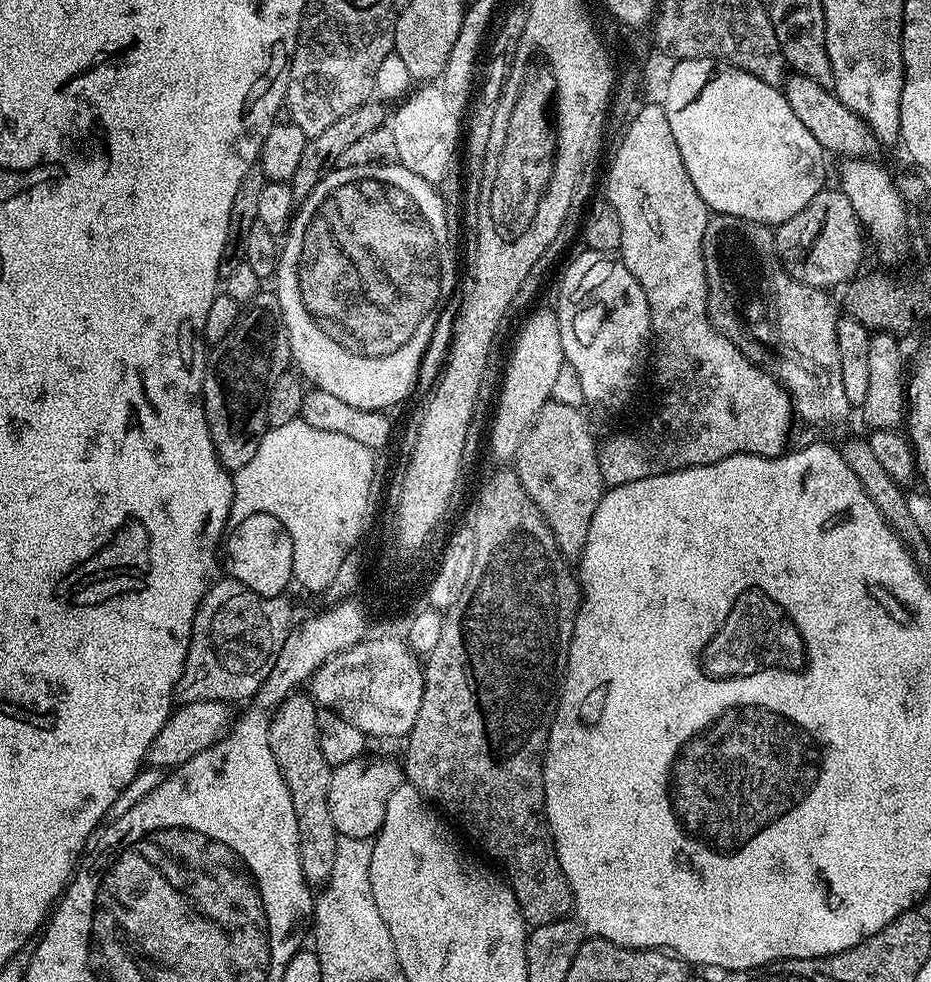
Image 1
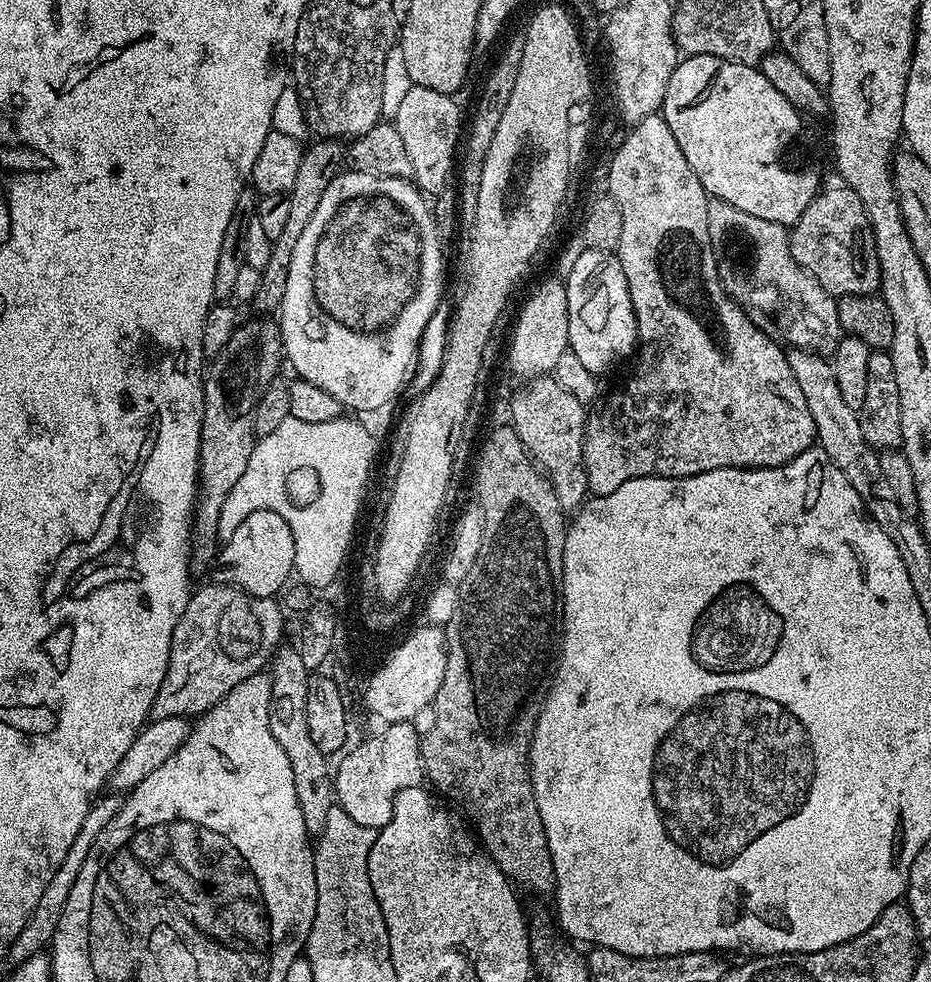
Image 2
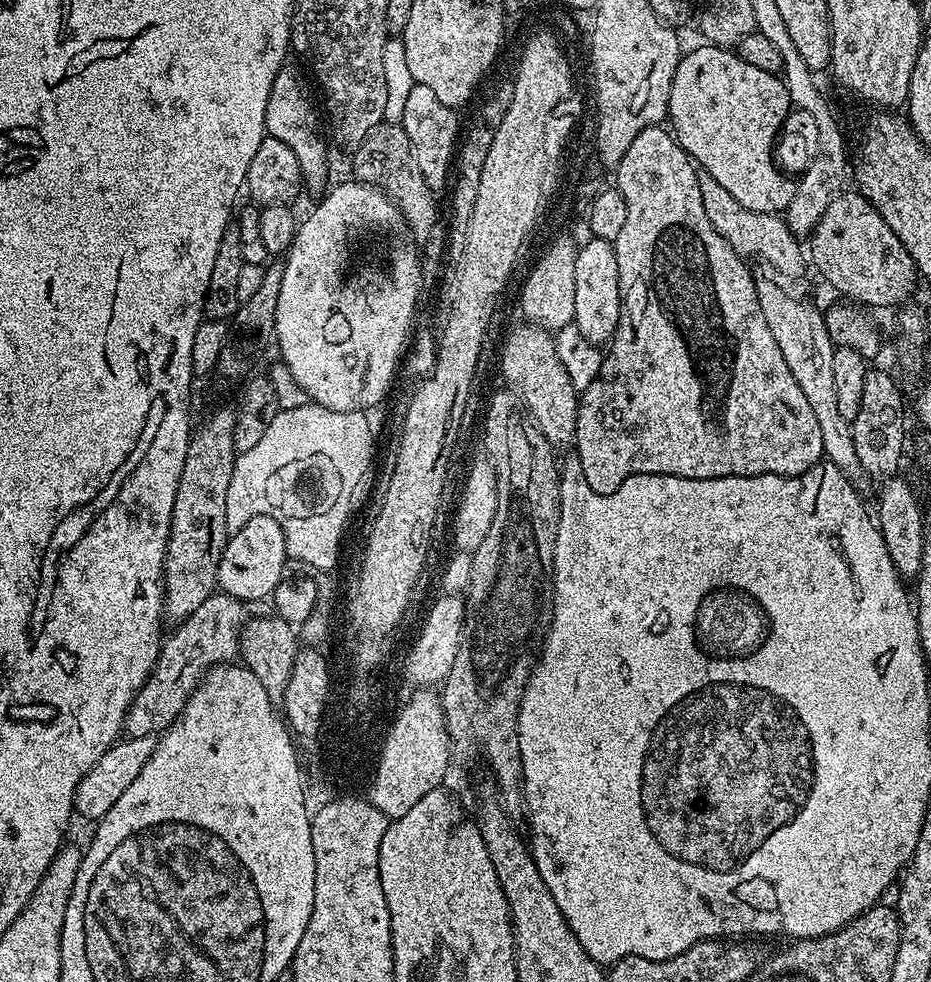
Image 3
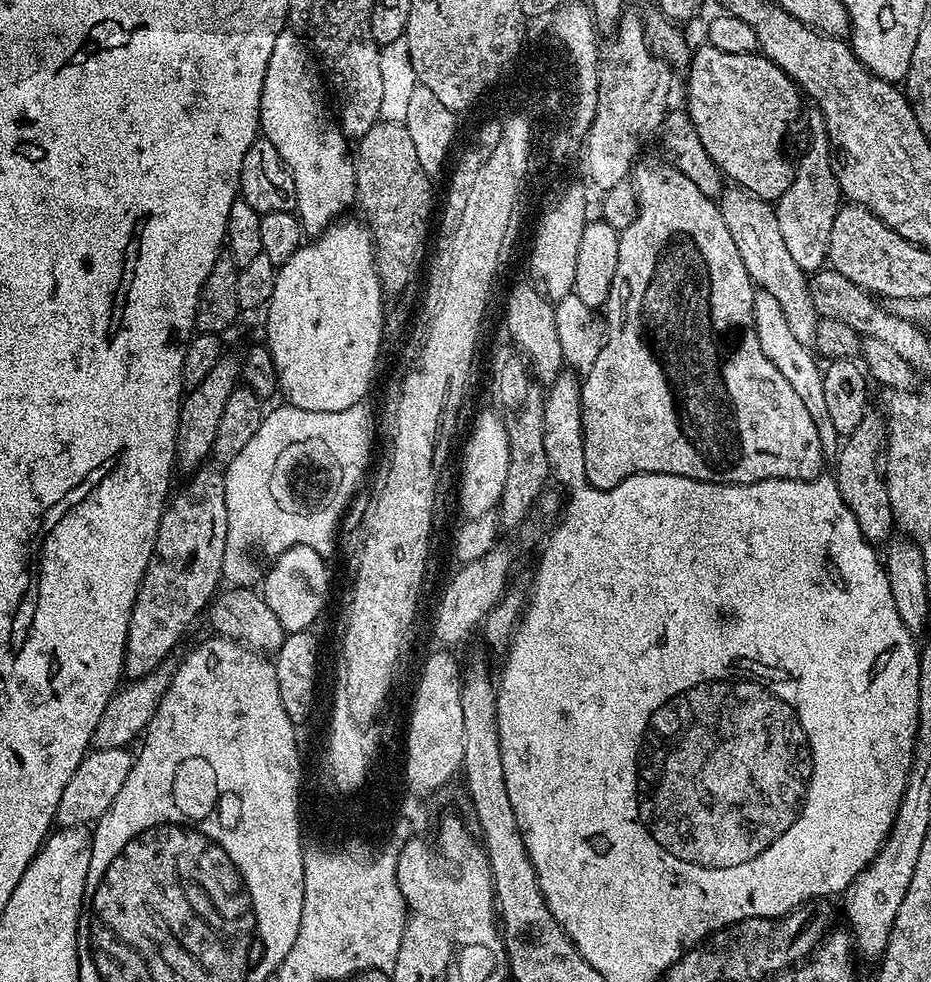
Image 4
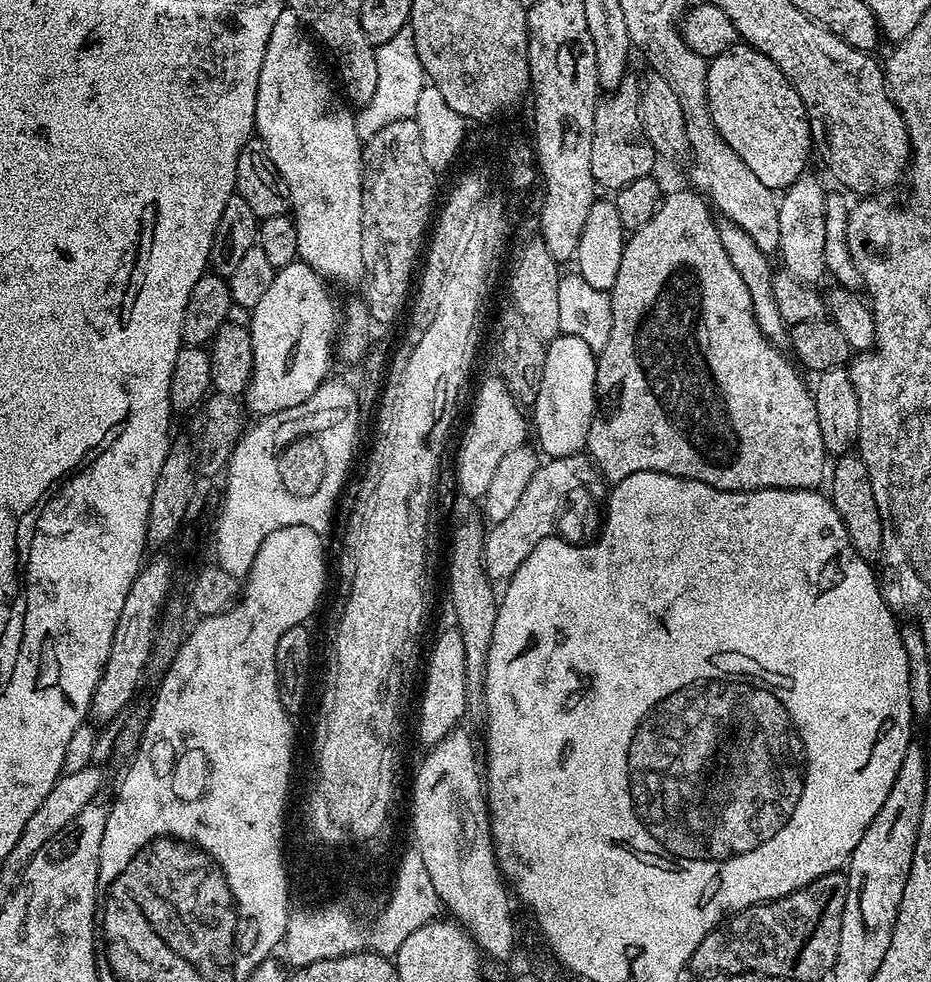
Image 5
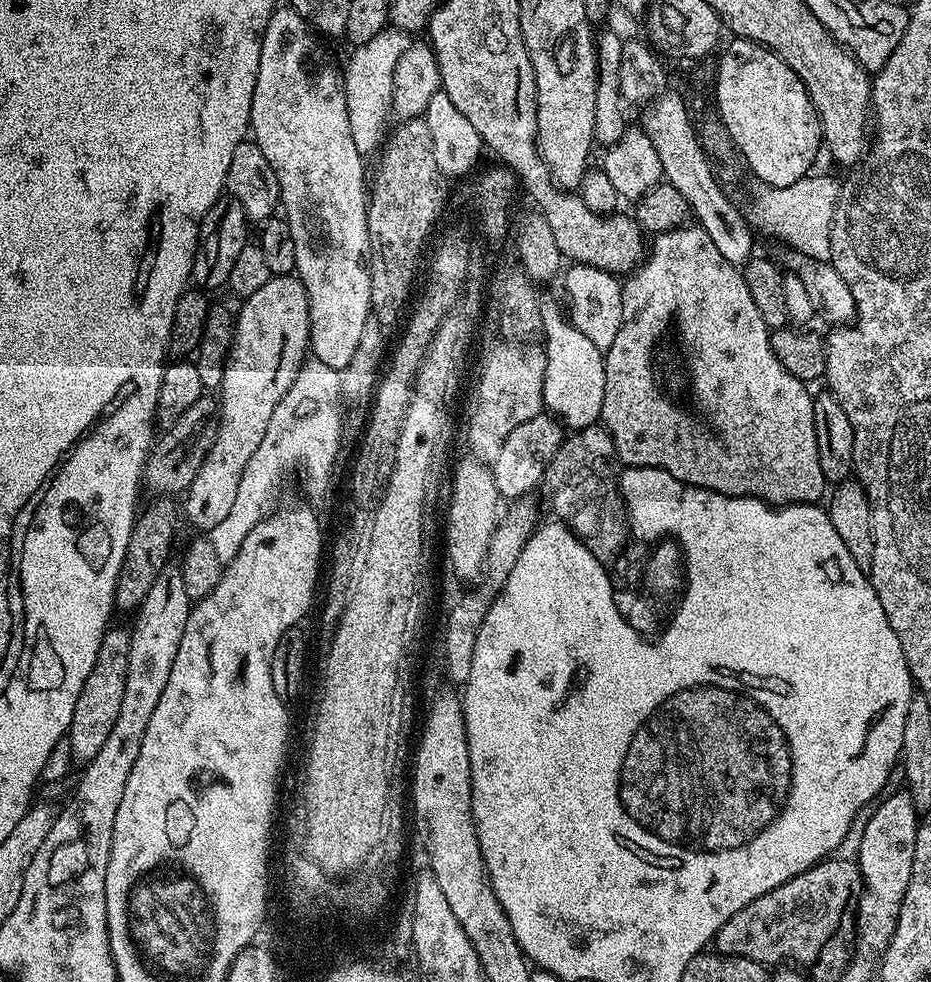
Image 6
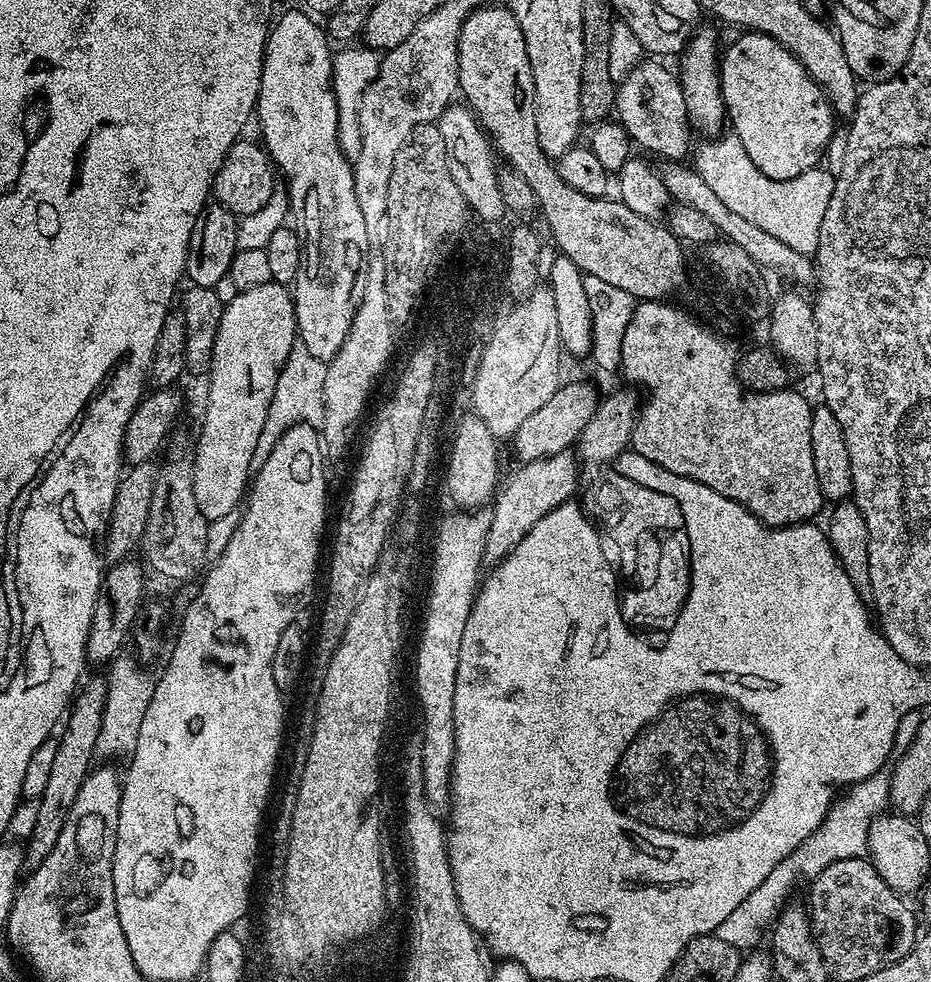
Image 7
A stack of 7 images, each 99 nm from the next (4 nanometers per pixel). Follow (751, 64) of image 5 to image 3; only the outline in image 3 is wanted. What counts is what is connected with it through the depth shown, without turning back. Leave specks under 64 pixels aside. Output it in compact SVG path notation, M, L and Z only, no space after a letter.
M709 42L702 44L693 52L685 51L676 67L667 115L671 131L693 161L712 175L714 182L730 190L746 210L784 214L794 198L797 181L777 168L773 145L790 109L787 86L777 73L750 66L750 62L727 47L717 47Z

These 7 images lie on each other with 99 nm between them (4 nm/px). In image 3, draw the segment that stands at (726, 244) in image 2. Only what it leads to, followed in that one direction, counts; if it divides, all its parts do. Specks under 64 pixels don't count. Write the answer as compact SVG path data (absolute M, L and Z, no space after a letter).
M701 171L698 175L698 190L702 190L702 206L706 210L706 218L710 218L714 230L718 230L722 238L726 238L726 242L736 253L745 258L757 256L758 259L773 264L780 272L799 270L801 243L779 215L746 210L746 206L742 206L742 202L738 202L738 198L734 198L730 190L714 182L712 175L706 171Z

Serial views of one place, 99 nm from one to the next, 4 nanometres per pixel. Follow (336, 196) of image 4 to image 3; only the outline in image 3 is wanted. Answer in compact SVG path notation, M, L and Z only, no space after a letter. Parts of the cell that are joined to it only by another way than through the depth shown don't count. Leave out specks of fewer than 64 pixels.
M291 66L281 68L279 74L274 78L274 86L270 86L270 102L266 102L266 122L264 127L267 135L278 138L278 142L286 142L286 146L290 146L290 150L294 150L294 158L298 158L298 166L300 173L304 179L304 184L315 194L325 191L328 180L328 148L330 144L327 139L320 137L320 124L322 128L322 120L316 117L316 108L318 112L318 104L312 101L312 96L308 93L308 88L304 85L304 80L300 77L300 72Z

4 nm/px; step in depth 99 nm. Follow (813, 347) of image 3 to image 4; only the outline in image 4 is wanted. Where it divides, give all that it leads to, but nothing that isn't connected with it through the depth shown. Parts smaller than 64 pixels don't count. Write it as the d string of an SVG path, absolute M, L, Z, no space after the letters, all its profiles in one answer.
M739 186L725 187L718 197L718 203L722 218L734 238L734 246L738 246L738 254L742 254L742 262L753 285L759 291L768 292L778 302L778 306L782 306L782 314L786 314L786 322L790 322L794 338L811 345L816 339L818 315L808 293L809 277L786 250L778 218L775 217L775 207Z

